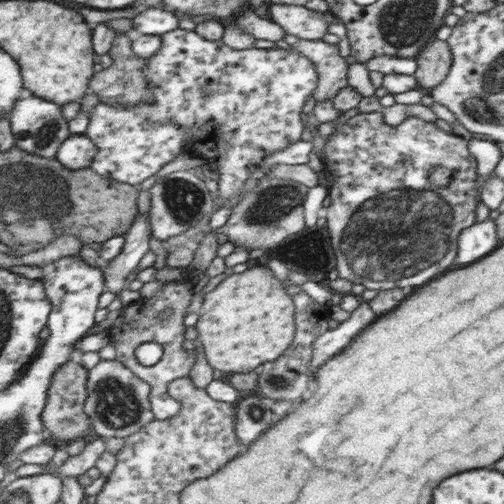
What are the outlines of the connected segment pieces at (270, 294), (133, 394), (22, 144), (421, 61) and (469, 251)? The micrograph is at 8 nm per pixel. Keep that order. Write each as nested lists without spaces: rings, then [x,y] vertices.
[[[262,266],[246,269],[241,273],[228,275],[213,292],[204,295],[195,328],[198,341],[213,368],[223,370],[223,373],[248,373],[259,370],[265,362],[277,360],[293,342],[297,326],[295,326],[295,312],[297,306],[293,304],[293,296],[287,294],[283,282],[275,278],[273,270]]]
[[[99,360],[89,369],[87,378],[88,400],[84,406],[85,412],[93,421],[93,430],[99,437],[121,437],[139,432],[143,427],[156,420],[152,411],[150,392],[152,385],[134,373],[128,365],[117,360]]]
[[[31,94],[21,98],[13,108],[11,115],[10,121],[15,145],[27,152],[31,152],[31,154],[53,159],[57,156],[57,148],[72,136],[70,124],[67,123],[65,116],[63,116],[61,105],[49,102],[49,100],[37,95]]]
[[[434,38],[413,59],[416,69],[412,75],[416,83],[423,88],[437,87],[445,76],[448,76],[449,68],[452,66],[449,45]]]
[[[487,219],[465,228],[461,232],[461,240],[457,240],[457,266],[465,266],[477,262],[479,258],[487,256],[497,246],[495,238],[495,224]]]

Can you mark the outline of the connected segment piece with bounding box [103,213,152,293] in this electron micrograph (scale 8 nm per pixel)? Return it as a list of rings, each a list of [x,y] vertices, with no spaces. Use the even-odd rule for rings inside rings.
[[[149,213],[137,214],[132,227],[125,234],[126,242],[121,254],[103,270],[105,285],[109,291],[118,293],[125,289],[151,248],[151,235],[152,222]]]

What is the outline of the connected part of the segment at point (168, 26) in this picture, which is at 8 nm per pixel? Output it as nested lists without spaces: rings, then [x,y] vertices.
[[[159,8],[141,9],[141,13],[131,21],[132,28],[142,35],[162,36],[171,30],[179,29],[179,15]]]

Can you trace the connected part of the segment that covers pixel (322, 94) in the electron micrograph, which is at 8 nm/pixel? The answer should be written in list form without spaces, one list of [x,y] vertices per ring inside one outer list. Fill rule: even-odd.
[[[286,34],[283,40],[315,63],[319,71],[319,84],[313,96],[316,101],[334,100],[347,86],[347,64],[345,58],[339,54],[339,46],[327,44],[323,40],[304,40],[290,34]]]

